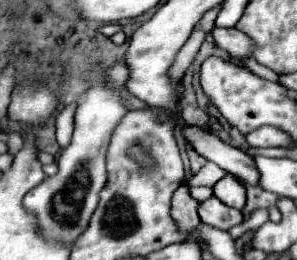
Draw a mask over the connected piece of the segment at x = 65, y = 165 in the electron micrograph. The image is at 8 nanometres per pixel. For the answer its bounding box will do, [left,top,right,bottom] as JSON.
[24,60,130,244]

